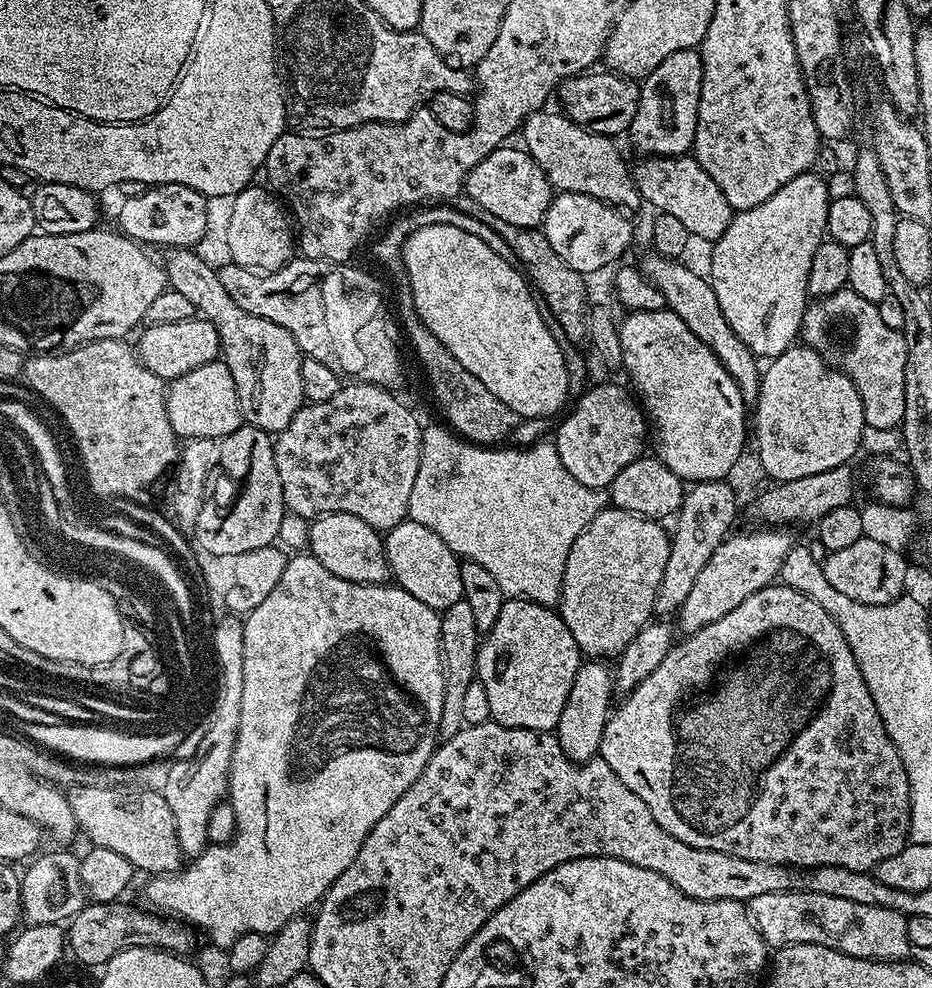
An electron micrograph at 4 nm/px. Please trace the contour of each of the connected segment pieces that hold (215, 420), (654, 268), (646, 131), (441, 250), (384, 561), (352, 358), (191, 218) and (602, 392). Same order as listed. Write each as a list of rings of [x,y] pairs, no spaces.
[[[220,358],[206,362],[204,368],[190,370],[188,376],[180,376],[171,381],[170,399],[166,402],[166,410],[172,417],[172,429],[185,441],[219,441],[229,432],[238,430],[242,423],[234,377]]]
[[[649,251],[647,255],[638,261],[638,267],[649,282],[658,286],[658,290],[662,290],[662,298],[667,311],[678,314],[678,318],[682,318],[682,322],[686,322],[686,326],[690,326],[690,334],[694,334],[694,338],[698,338],[703,344],[710,346],[710,350],[718,358],[718,362],[722,362],[726,374],[730,374],[730,378],[734,378],[745,405],[755,405],[760,390],[761,365],[756,365],[759,364],[758,357],[748,349],[746,342],[742,342],[742,338],[738,338],[734,334],[734,330],[730,330],[730,322],[726,322],[726,318],[722,314],[722,306],[718,306],[718,297],[714,295],[711,279],[705,278],[703,275],[700,277],[694,269],[680,264],[684,262],[679,259],[660,256],[653,251]]]
[[[695,48],[678,50],[648,76],[643,77],[638,98],[638,114],[627,135],[638,151],[648,156],[683,156],[693,151],[698,126],[698,102],[702,94],[702,58]]]
[[[431,224],[411,232],[407,240],[404,241],[402,259],[406,273],[406,287],[414,294],[414,311],[420,315],[420,320],[434,334],[434,338],[438,338],[438,342],[442,342],[442,346],[446,346],[448,353],[458,362],[462,362],[462,366],[466,366],[466,370],[470,370],[470,374],[474,374],[474,378],[478,378],[478,382],[482,382],[482,386],[486,386],[486,390],[490,390],[490,394],[494,394],[494,398],[506,402],[506,406],[510,406],[510,410],[514,410],[517,417],[529,416],[530,419],[536,420],[539,416],[552,416],[563,406],[564,399],[569,399],[570,396],[568,371],[566,362],[562,358],[562,350],[558,346],[558,342],[554,342],[554,334],[550,334],[546,322],[542,322],[542,314],[538,314],[538,306],[530,294],[523,272],[507,255],[499,256],[492,247],[493,245],[484,237],[475,236],[458,226],[449,224]]]
[[[331,512],[316,517],[308,525],[307,551],[318,562],[322,562],[330,574],[338,574],[338,578],[346,578],[350,582],[383,584],[390,576],[384,536],[362,522],[362,518],[354,518],[354,514]]]
[[[293,258],[284,267],[263,274],[231,262],[225,264],[219,273],[226,294],[230,294],[242,310],[258,314],[258,318],[270,318],[270,322],[278,322],[278,326],[290,330],[294,342],[298,342],[301,353],[307,359],[326,362],[330,370],[343,373],[345,377],[362,384],[377,384],[380,388],[396,390],[403,382],[404,368],[400,365],[400,348],[396,345],[398,324],[389,305],[388,308],[384,305],[379,282],[370,273],[351,268],[353,265],[348,262],[332,264],[328,260],[303,258]]]
[[[158,184],[149,187],[146,194],[130,196],[120,208],[119,231],[145,246],[192,248],[208,232],[209,197],[181,184]]]
[[[593,383],[575,401],[572,413],[556,428],[554,443],[558,458],[562,458],[562,466],[566,466],[582,486],[607,489],[630,462],[645,455],[644,443],[650,440],[650,424],[637,397],[625,388],[620,384]]]

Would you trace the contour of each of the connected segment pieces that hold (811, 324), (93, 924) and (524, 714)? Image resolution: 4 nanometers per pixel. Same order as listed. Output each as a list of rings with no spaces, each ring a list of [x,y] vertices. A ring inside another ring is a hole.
[[[847,286],[834,294],[817,296],[804,311],[799,339],[854,382],[869,429],[899,429],[902,410],[906,410],[906,338],[901,329],[882,322],[875,304],[866,302]]]
[[[85,903],[84,909],[72,917],[66,928],[66,944],[71,955],[73,952],[84,964],[103,966],[127,948],[159,948],[173,954],[188,954],[195,946],[197,933],[185,921],[165,918],[143,907],[131,908],[124,903]]]
[[[508,598],[502,614],[498,614],[498,622],[483,633],[476,652],[476,680],[486,688],[490,717],[495,723],[507,728],[552,732],[581,665],[578,642],[566,630],[566,622],[562,622],[555,607]]]

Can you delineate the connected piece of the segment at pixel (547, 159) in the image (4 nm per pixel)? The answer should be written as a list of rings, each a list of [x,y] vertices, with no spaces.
[[[541,110],[532,113],[522,125],[523,147],[534,163],[546,174],[556,192],[577,192],[604,200],[613,208],[629,210],[641,207],[633,169],[616,149],[617,141],[610,136],[586,130],[559,111]]]

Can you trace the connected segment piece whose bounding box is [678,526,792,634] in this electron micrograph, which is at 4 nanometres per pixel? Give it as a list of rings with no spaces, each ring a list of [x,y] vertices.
[[[760,526],[757,532],[738,532],[723,540],[718,550],[710,554],[710,562],[702,566],[678,613],[681,633],[691,634],[702,626],[710,626],[710,622],[718,622],[718,618],[726,618],[734,606],[746,602],[750,594],[758,594],[758,590],[768,587],[779,577],[776,576],[779,572],[781,575],[792,548],[792,536],[788,533],[791,531],[780,526]]]

